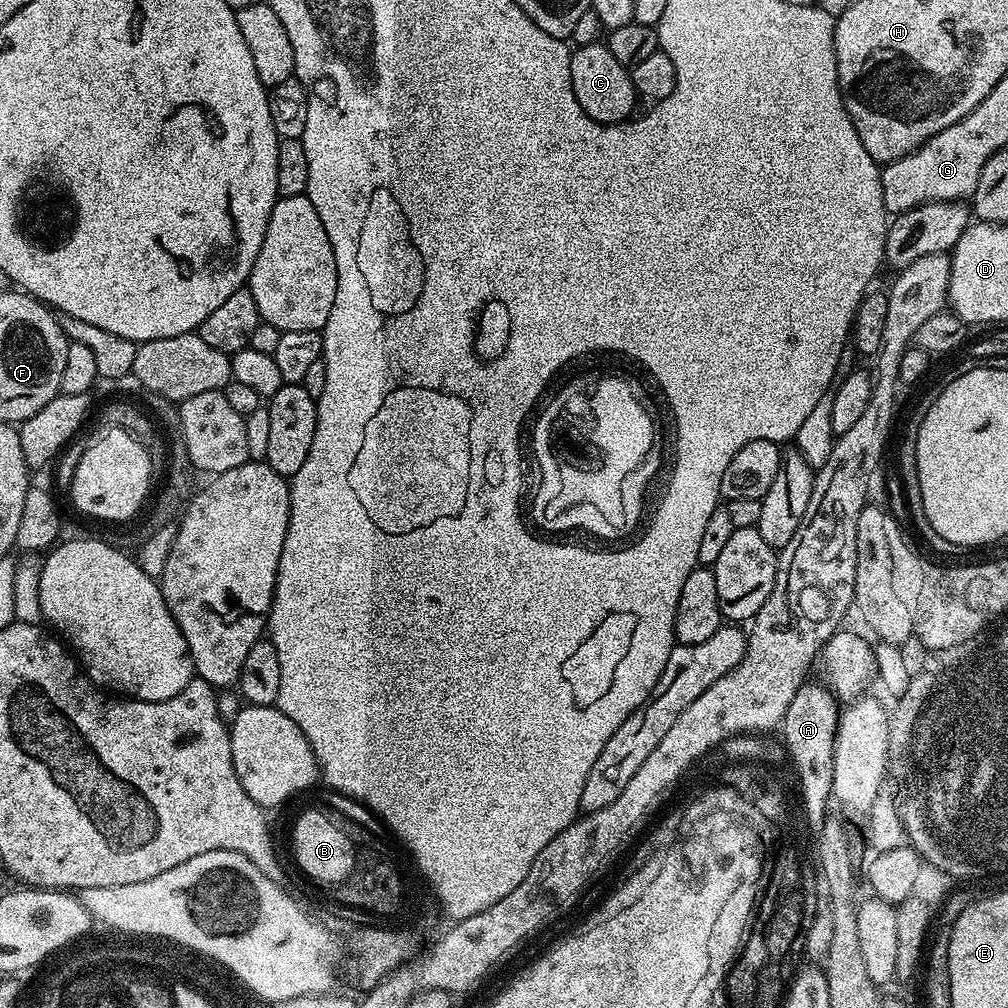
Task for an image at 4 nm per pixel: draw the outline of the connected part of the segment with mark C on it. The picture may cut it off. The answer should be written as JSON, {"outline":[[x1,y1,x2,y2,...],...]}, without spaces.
{"outline":[[607,43,582,45,572,52,570,58,570,82,578,106,599,124,623,124,633,115,632,107,638,103,636,88,632,84,632,73,610,54]]}

